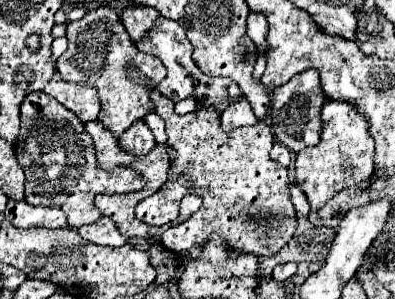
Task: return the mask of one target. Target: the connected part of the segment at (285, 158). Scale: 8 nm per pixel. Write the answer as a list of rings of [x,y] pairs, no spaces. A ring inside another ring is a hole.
[[[275,143],[273,149],[271,149],[271,159],[277,161],[277,163],[281,163],[283,167],[289,167],[289,163],[291,163],[291,153],[289,153],[289,149],[283,147],[281,143]]]

